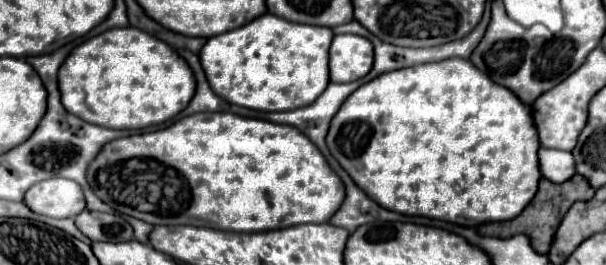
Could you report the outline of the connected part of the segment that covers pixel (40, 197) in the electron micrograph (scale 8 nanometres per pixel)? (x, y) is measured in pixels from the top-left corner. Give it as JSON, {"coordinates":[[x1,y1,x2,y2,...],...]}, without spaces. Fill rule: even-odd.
{"coordinates":[[50,178,34,184,26,190,24,204,32,212,50,218,74,218,86,208,80,186,66,178]]}

